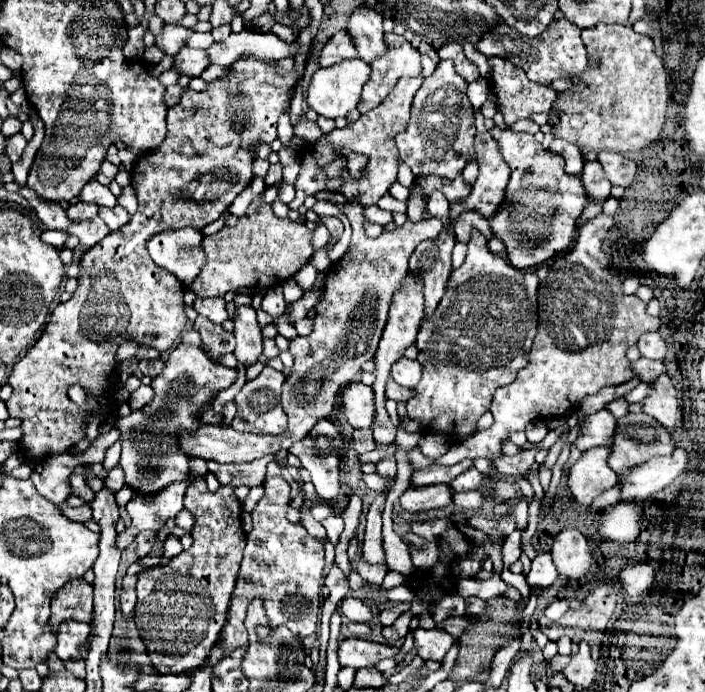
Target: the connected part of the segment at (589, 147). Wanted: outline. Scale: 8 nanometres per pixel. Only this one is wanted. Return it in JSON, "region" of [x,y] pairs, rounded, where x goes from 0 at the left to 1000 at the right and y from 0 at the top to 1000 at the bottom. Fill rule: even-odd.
{"region":[[[850,33],[838,42],[827,42],[824,53],[835,82],[850,85],[852,97],[850,100],[833,97],[830,105],[810,114],[813,129],[799,132],[799,140],[787,146],[784,158],[793,160],[793,178],[784,181],[784,195],[818,210],[824,218],[841,218],[841,221],[852,218],[889,221],[915,215],[938,195],[938,186],[946,175],[946,146],[949,146],[946,105],[938,85],[929,79],[926,56],[921,51],[901,48],[895,36],[881,36],[881,33],[870,36]]]}

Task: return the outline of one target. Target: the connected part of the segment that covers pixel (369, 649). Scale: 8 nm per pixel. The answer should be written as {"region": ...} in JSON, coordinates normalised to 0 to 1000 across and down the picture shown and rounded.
{"region":[[[495,921],[481,932],[481,958],[484,964],[532,964],[546,949],[560,949],[569,935],[557,935],[549,929],[532,929],[523,923]]]}

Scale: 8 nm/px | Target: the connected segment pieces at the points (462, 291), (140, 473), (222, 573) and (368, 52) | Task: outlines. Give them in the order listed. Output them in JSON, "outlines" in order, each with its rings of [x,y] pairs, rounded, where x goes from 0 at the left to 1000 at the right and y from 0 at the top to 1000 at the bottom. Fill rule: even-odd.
{"outlines":[[[[671,331],[662,357],[660,380],[643,389],[626,438],[594,473],[589,499],[594,504],[591,522],[600,527],[600,545],[589,562],[589,574],[577,579],[577,597],[594,611],[597,626],[631,629],[637,640],[651,640],[677,623],[677,605],[694,594],[702,565],[722,556],[733,536],[748,527],[748,510],[762,478],[765,400],[753,392],[736,392],[713,371],[699,368],[691,360],[688,340],[677,331]]],[[[262,496],[248,501],[234,525],[234,533],[214,553],[214,559],[220,562],[217,579],[200,594],[189,594],[183,603],[172,603],[166,608],[174,629],[169,669],[177,678],[177,698],[194,712],[209,715],[262,692],[268,684],[268,660],[254,652],[251,629],[257,620],[277,620],[277,614],[282,611],[282,591],[294,585],[305,574],[305,568],[330,556],[336,551],[336,542],[336,533],[302,525],[285,501]]],[[[279,689],[262,712],[262,736],[277,750],[271,793],[257,796],[234,816],[203,822],[194,837],[189,897],[203,921],[228,921],[203,926],[220,967],[234,975],[265,973],[296,949],[322,897],[322,880],[348,793],[342,724],[333,718],[330,701],[316,701],[308,712],[296,712],[291,692]]],[[[518,7],[501,16],[501,22],[495,25],[492,45],[506,65],[509,85],[521,91],[543,82],[552,74],[543,59],[543,25],[535,16],[521,13]]]]}

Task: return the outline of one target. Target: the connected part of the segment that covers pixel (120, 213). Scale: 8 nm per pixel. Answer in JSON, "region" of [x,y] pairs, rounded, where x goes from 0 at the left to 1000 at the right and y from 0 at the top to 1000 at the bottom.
{"region":[[[166,296],[163,302],[140,302],[140,314],[155,325],[157,334],[172,331],[172,328],[180,325],[180,319],[186,316],[183,308],[180,308],[172,296]]]}

